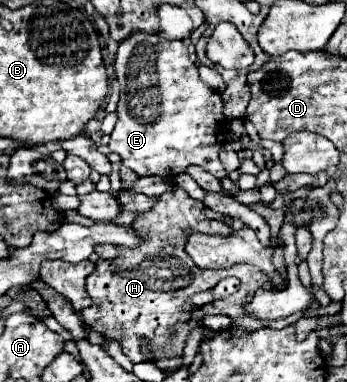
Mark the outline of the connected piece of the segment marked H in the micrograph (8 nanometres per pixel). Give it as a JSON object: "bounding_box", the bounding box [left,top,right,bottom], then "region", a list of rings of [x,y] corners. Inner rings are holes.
{"bounding_box":[80,188,268,362],"region":[[[172,188],[166,194],[160,196],[160,202],[156,204],[156,210],[152,214],[144,214],[144,218],[138,218],[136,222],[144,222],[148,230],[148,242],[138,248],[118,248],[118,258],[114,260],[98,260],[96,270],[86,278],[86,288],[90,292],[92,304],[84,310],[80,310],[80,316],[86,324],[92,326],[94,332],[118,340],[122,344],[124,354],[132,362],[142,362],[140,356],[140,338],[146,336],[152,340],[154,346],[160,348],[160,352],[166,352],[166,344],[172,342],[174,346],[174,358],[180,360],[186,336],[188,332],[200,322],[200,308],[196,308],[190,298],[196,292],[204,292],[212,286],[216,286],[218,280],[226,276],[236,276],[240,280],[238,292],[224,300],[214,300],[212,304],[202,306],[204,314],[222,314],[224,302],[228,306],[228,316],[236,318],[240,316],[240,302],[248,302],[252,294],[268,282],[268,276],[262,270],[256,270],[256,266],[248,264],[234,264],[224,270],[200,270],[196,264],[186,260],[182,256],[184,244],[190,234],[230,234],[232,228],[220,220],[210,220],[204,214],[204,204],[190,198],[188,192],[182,188]],[[170,258],[174,258],[174,268],[170,266]]]}

